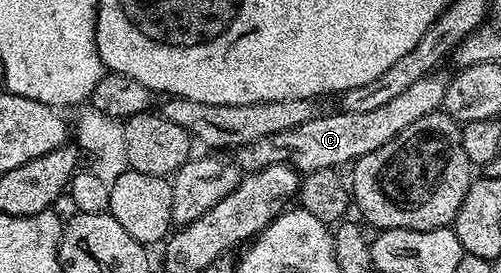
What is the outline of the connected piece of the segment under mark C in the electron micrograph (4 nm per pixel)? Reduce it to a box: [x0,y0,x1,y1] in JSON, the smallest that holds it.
[235,72,447,173]

